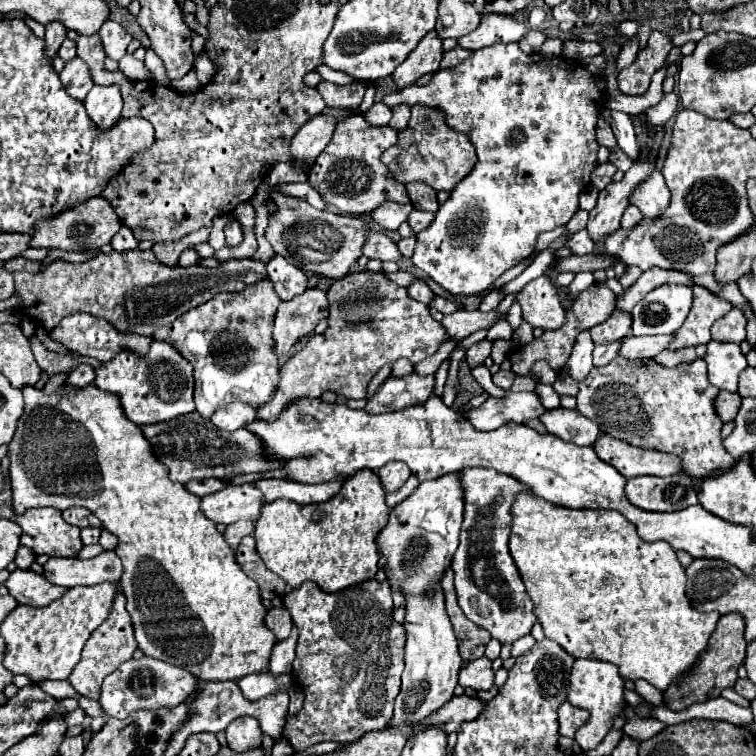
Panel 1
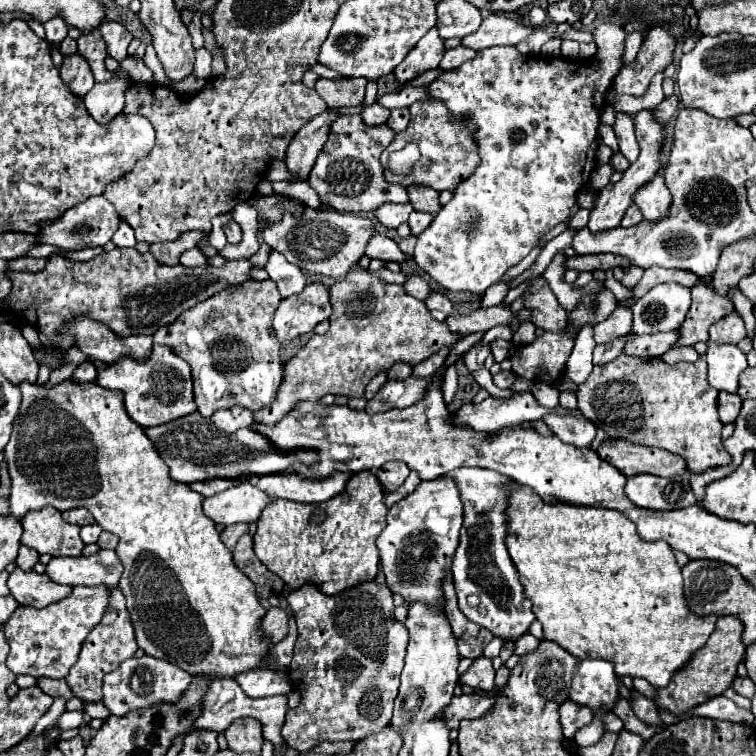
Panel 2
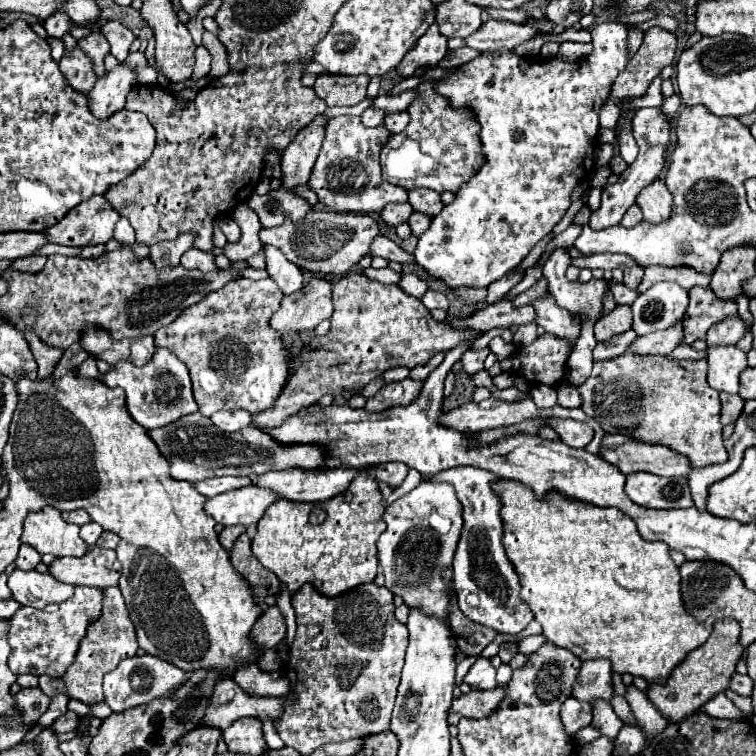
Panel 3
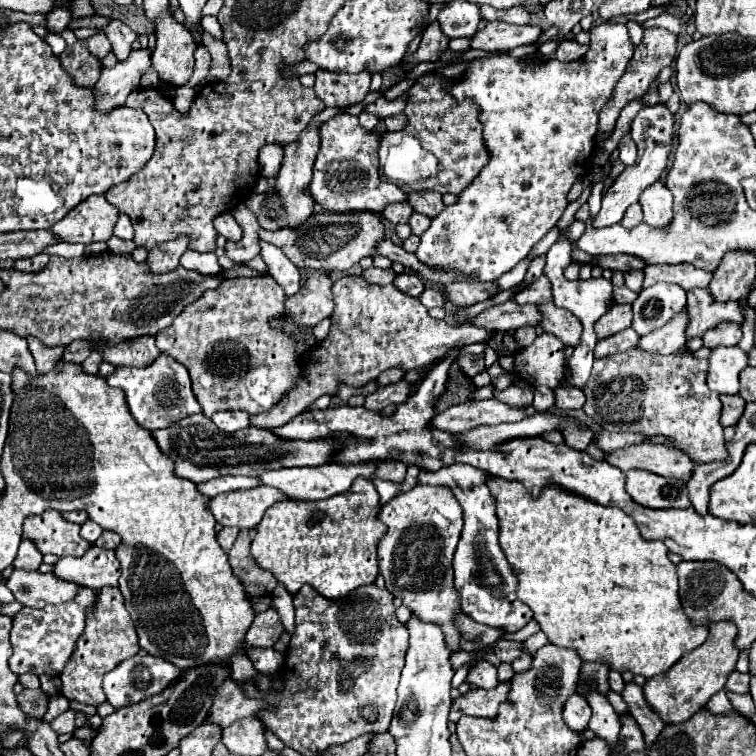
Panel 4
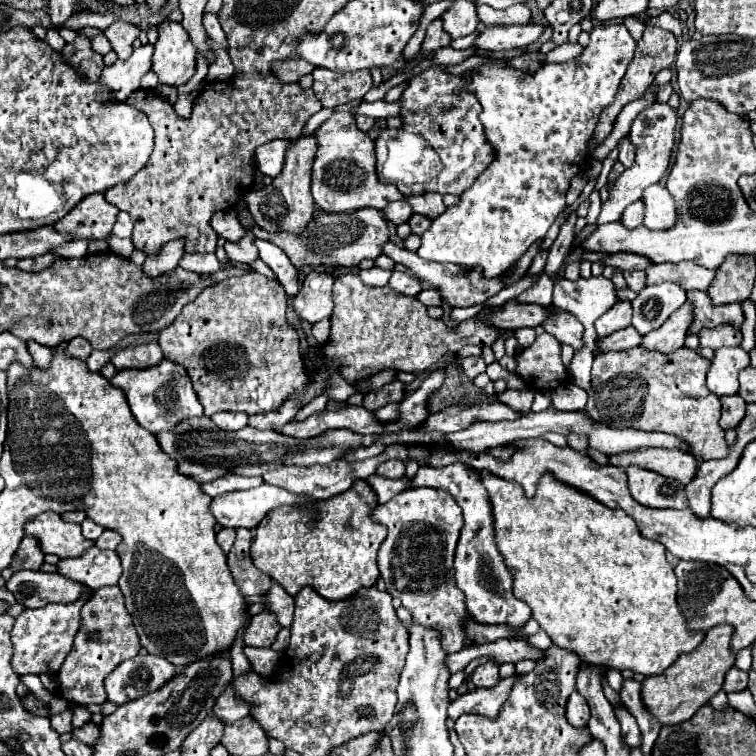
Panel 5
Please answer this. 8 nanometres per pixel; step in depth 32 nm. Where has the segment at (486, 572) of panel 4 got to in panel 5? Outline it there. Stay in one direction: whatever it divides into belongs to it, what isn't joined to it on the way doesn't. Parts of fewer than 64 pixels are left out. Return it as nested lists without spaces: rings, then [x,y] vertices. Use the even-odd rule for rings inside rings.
[[[460,462],[450,464],[450,466],[442,466],[442,468],[420,466],[414,478],[404,476],[398,480],[388,480],[388,478],[382,478],[378,474],[372,474],[368,478],[368,484],[376,492],[378,504],[388,502],[392,496],[396,496],[398,492],[402,492],[406,488],[418,488],[418,486],[430,486],[430,488],[450,492],[464,512],[464,526],[462,526],[460,540],[456,546],[454,574],[456,574],[458,588],[466,596],[466,608],[468,608],[470,616],[480,624],[508,624],[514,628],[524,626],[530,620],[532,612],[526,606],[526,602],[514,598],[514,594],[512,594],[512,576],[506,570],[502,556],[494,544],[494,528],[492,528],[494,520],[492,520],[490,500],[488,500],[484,486],[480,484],[480,478],[478,478],[474,468],[460,464]]]

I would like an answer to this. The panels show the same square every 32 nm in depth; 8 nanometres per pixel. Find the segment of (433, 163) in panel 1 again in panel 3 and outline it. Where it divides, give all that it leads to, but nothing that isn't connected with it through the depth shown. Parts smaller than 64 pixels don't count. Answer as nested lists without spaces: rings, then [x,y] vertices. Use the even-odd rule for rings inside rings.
[[[426,80],[426,82],[422,82],[420,86],[414,88],[416,98],[414,98],[414,102],[412,102],[410,108],[408,108],[408,114],[410,114],[408,134],[392,134],[392,136],[388,138],[388,142],[384,144],[382,152],[380,152],[380,162],[384,162],[383,169],[386,172],[384,166],[386,166],[386,154],[388,154],[388,150],[390,150],[390,148],[398,148],[400,142],[402,142],[402,138],[406,138],[406,136],[408,136],[408,138],[414,138],[414,140],[420,142],[422,152],[430,154],[430,156],[438,162],[438,168],[436,168],[434,174],[418,176],[414,182],[408,182],[408,180],[404,180],[404,178],[397,178],[400,180],[398,184],[400,184],[404,190],[430,188],[430,190],[436,190],[436,192],[446,192],[446,190],[448,190],[448,192],[456,194],[456,192],[476,174],[476,170],[480,170],[482,162],[486,162],[486,158],[482,158],[482,142],[478,142],[478,130],[480,130],[480,126],[478,126],[478,120],[474,118],[474,114],[470,114],[470,110],[454,110],[454,108],[450,106],[450,102],[446,102],[446,98],[442,98],[442,94],[438,94],[438,92],[434,90],[434,86],[436,86],[436,80]]]

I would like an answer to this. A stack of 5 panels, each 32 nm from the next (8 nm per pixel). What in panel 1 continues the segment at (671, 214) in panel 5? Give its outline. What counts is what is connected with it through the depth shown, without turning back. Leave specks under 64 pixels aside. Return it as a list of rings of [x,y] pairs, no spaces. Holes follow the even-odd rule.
[[[654,170],[648,180],[644,180],[630,196],[630,204],[638,206],[644,218],[660,218],[670,202],[670,190],[664,184],[660,170]]]

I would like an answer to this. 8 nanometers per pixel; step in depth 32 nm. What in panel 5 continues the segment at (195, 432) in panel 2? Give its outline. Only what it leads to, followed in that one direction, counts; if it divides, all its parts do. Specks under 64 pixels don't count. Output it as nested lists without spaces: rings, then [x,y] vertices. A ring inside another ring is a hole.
[[[208,416],[188,418],[180,422],[172,430],[164,430],[156,434],[162,450],[178,462],[178,470],[186,476],[196,478],[200,484],[212,482],[226,474],[240,474],[240,476],[262,476],[268,470],[278,466],[312,466],[312,464],[328,464],[342,454],[346,454],[346,442],[352,442],[352,432],[348,430],[328,430],[320,434],[320,438],[290,438],[274,430],[256,430],[256,428],[242,428],[238,432],[224,432],[214,426]]]

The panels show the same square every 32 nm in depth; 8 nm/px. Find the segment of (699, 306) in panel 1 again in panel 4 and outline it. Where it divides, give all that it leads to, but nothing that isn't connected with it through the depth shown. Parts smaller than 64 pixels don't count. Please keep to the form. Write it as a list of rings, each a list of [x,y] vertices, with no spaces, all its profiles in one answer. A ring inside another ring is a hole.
[[[690,290],[688,292],[688,314],[690,314],[690,324],[686,328],[686,336],[702,336],[708,328],[714,328],[722,322],[744,322],[742,310],[738,302],[724,302],[718,304],[708,296],[708,290]]]

